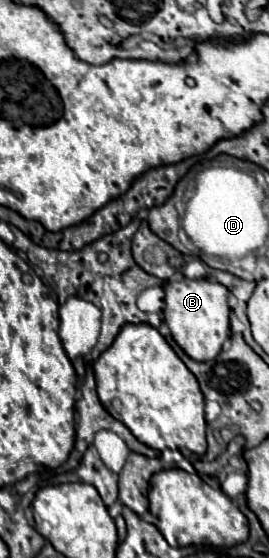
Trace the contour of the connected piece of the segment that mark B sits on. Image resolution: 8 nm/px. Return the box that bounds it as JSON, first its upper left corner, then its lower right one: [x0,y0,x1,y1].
[163,279,229,361]

